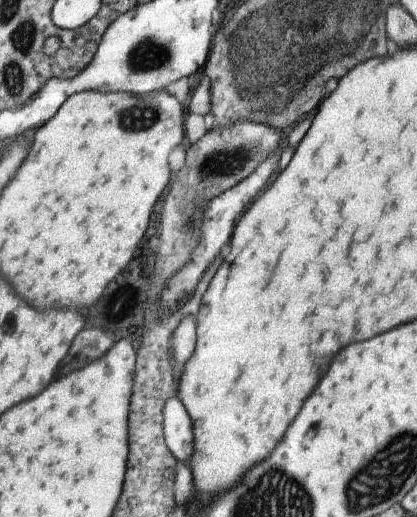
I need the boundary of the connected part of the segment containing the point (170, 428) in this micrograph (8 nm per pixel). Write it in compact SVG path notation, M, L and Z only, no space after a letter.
M170 396L162 408L162 434L168 450L180 460L188 463L194 454L192 420L178 396Z

